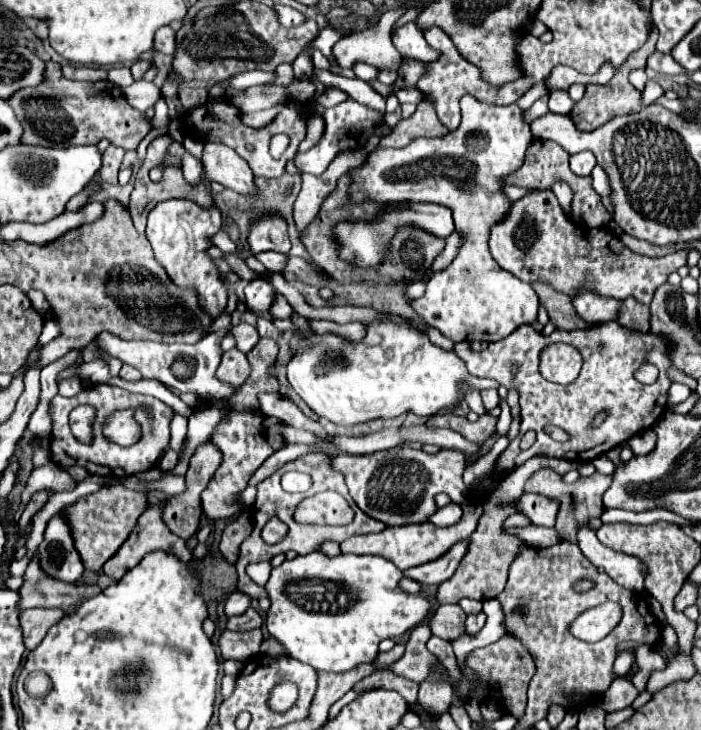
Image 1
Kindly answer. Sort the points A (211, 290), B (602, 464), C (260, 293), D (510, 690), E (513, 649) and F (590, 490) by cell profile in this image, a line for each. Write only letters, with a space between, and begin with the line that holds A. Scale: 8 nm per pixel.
A
B
C
D E
F

